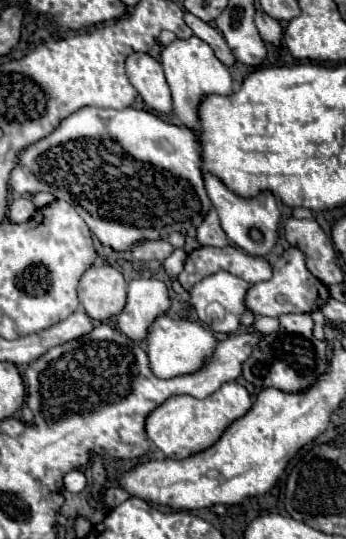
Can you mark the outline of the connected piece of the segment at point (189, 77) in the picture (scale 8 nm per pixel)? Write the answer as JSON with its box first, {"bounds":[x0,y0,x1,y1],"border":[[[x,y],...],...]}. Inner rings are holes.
{"bounds":[161,37,233,133],"border":[[[191,37],[187,41],[175,39],[169,47],[161,51],[161,65],[165,71],[165,79],[169,83],[171,95],[173,95],[173,111],[181,119],[181,123],[191,129],[193,133],[199,133],[199,105],[201,101],[215,93],[215,95],[231,95],[233,93],[233,81],[227,71],[227,67],[215,57],[213,49],[203,43],[197,37]]]}

